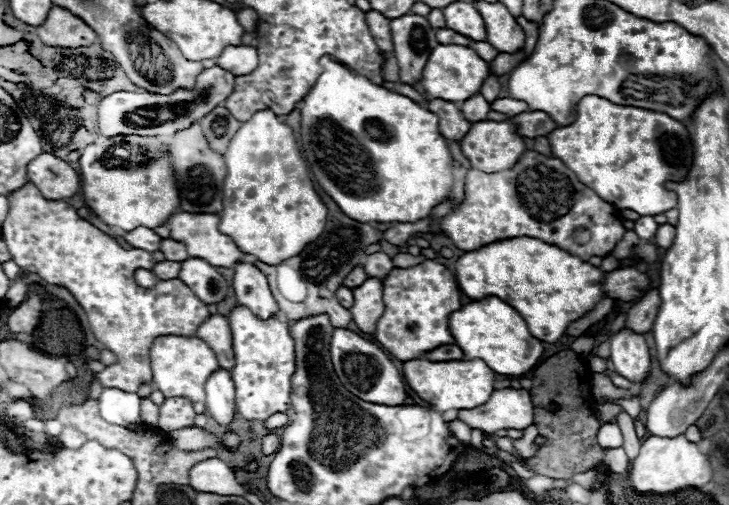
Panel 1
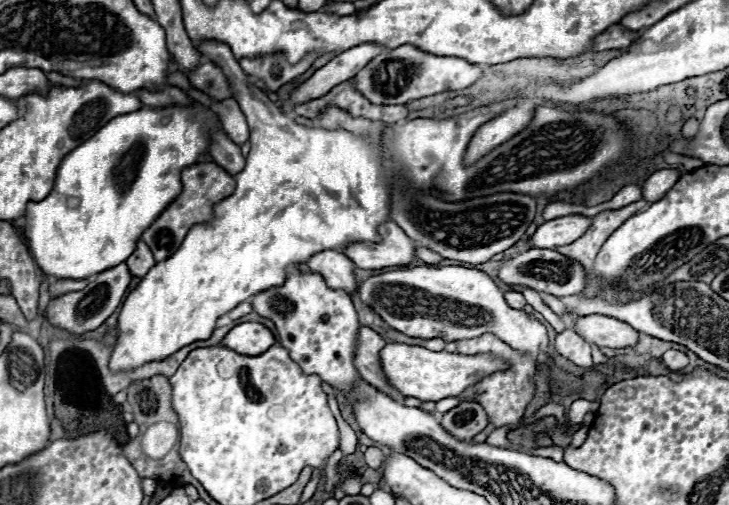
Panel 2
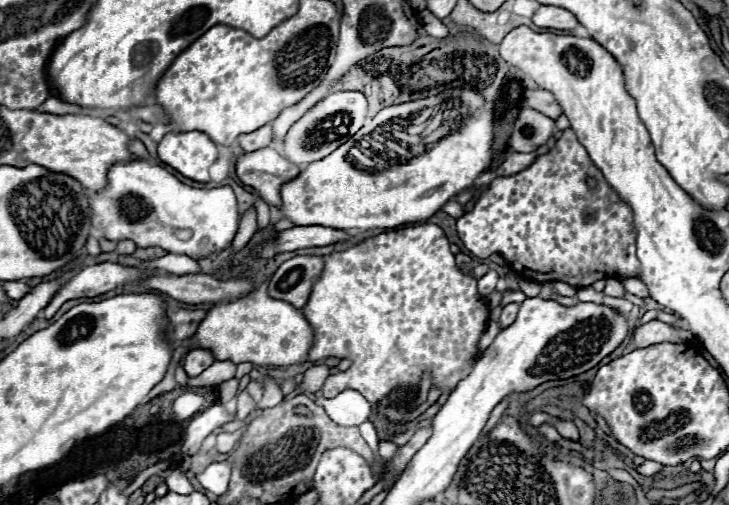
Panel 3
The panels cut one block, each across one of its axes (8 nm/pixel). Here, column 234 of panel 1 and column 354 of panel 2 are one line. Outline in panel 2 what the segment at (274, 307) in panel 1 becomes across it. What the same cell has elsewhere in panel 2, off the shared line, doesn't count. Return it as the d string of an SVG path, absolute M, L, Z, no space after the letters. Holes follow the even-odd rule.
M336 250L318 252L314 254L314 258L310 258L308 266L312 272L322 274L332 290L342 290L348 296L354 296L358 292L358 280L354 274L356 266L342 252Z

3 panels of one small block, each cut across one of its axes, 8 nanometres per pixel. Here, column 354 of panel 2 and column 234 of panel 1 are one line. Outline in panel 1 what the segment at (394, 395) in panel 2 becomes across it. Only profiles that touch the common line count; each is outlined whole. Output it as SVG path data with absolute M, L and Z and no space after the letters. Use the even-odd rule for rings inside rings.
M216 314L216 316L210 316L196 332L198 338L202 338L216 354L220 366L224 370L232 370L236 360L234 360L234 348L232 348L232 330L230 330L230 324L224 316Z

